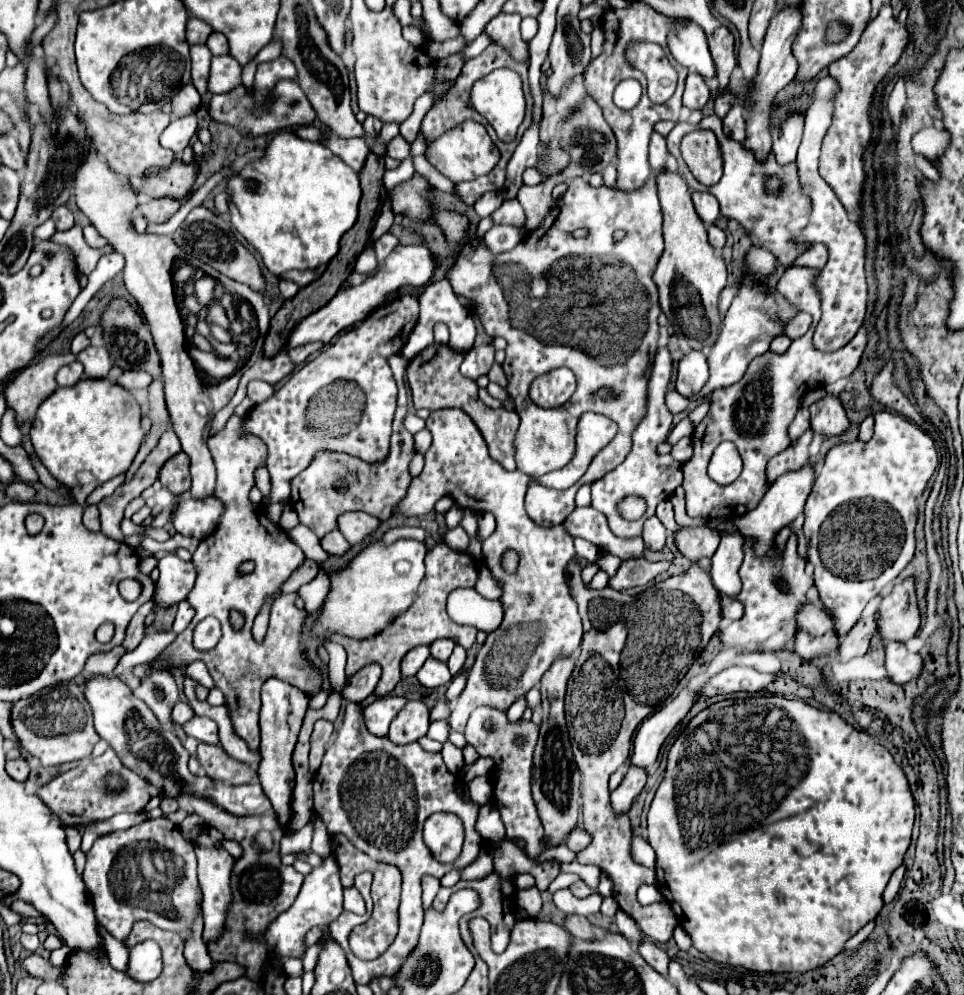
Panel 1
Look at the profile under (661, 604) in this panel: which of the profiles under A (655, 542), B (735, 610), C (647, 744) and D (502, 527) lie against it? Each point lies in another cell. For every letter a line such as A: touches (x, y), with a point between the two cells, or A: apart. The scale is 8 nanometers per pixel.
A: apart
B: touches (721, 610)
C: touches (642, 721)
D: touches (575, 601)

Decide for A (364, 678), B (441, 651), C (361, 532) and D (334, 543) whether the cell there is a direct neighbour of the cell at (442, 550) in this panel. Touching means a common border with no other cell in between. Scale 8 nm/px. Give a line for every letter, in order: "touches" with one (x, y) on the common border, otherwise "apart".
A: touches (367, 666)
B: touches (443, 637)
C: apart
D: apart

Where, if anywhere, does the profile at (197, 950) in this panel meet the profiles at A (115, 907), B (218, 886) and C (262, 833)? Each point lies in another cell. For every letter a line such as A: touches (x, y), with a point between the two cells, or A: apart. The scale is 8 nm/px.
A: touches (193, 922)
B: touches (203, 924)
C: touches (208, 953)

